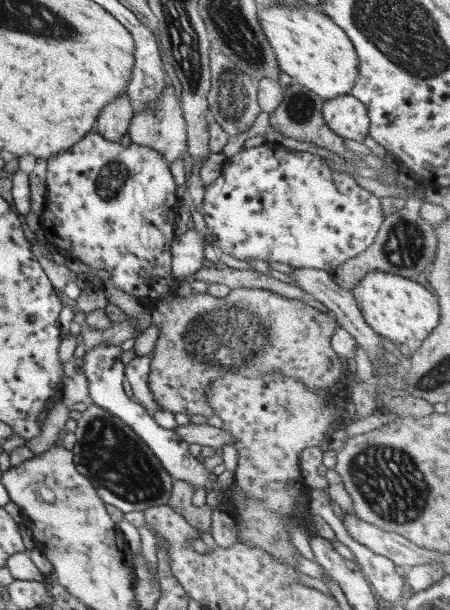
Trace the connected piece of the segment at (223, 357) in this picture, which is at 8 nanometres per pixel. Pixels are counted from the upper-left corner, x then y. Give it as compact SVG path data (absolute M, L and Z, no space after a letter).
M234 288L223 296L223 298L215 298L209 293L195 293L194 295L189 295L187 297L174 296L173 294L165 296L165 298L160 298L153 308L153 315L151 317L151 322L157 327L157 338L155 341L155 346L152 348L151 358L149 363L149 374L147 386L151 391L151 398L155 402L157 408L161 410L169 411L170 413L180 413L185 415L201 415L206 419L213 416L213 412L209 410L209 406L205 404L205 396L203 393L206 392L206 386L209 385L212 378L220 376L220 374L225 374L230 370L236 370L245 378L251 379L253 376L258 376L259 374L269 374L269 373L281 373L288 376L296 378L305 388L308 390L317 392L324 392L328 388L331 388L333 384L337 384L339 376L341 376L341 365L337 355L333 352L330 345L330 338L333 331L337 327L335 318L329 312L321 313L319 310L308 307L301 301L301 299L288 299L282 297L281 295L275 294L270 290L263 289L248 289L248 288Z

